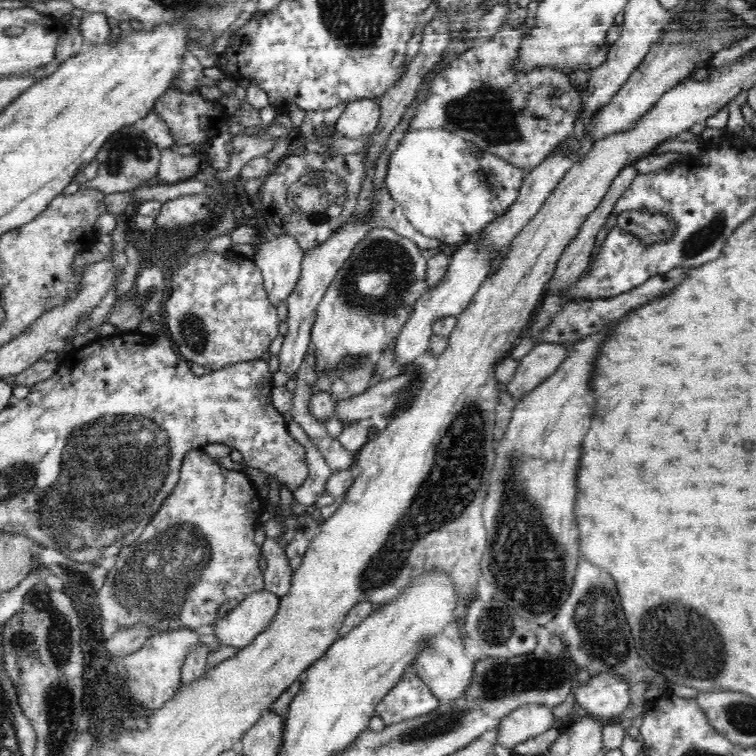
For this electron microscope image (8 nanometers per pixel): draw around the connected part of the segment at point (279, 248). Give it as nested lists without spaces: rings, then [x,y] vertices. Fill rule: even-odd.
[[[278,234],[272,240],[264,240],[258,254],[252,256],[256,266],[262,270],[264,274],[264,288],[268,292],[268,298],[272,300],[272,304],[278,304],[282,300],[288,300],[292,290],[296,288],[296,284],[300,282],[300,268],[302,268],[302,258],[304,258],[304,250],[300,248],[298,240],[292,234]]]

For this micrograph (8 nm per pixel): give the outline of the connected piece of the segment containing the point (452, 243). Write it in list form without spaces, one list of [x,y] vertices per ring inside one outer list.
[[[412,130],[400,142],[396,152],[388,164],[386,186],[392,198],[402,206],[408,222],[414,226],[416,232],[428,238],[436,238],[442,242],[444,250],[456,250],[464,246],[468,240],[476,240],[480,232],[490,224],[504,216],[512,204],[518,200],[522,184],[524,184],[524,170],[514,166],[512,162],[484,152],[462,138],[452,136],[444,130]]]

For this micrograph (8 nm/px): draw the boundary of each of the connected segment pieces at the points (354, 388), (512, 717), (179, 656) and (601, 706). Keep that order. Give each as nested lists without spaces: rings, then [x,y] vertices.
[[[372,354],[364,360],[358,358],[348,358],[348,362],[342,364],[340,374],[330,374],[320,378],[314,386],[314,392],[318,390],[328,390],[334,398],[334,402],[350,400],[354,396],[362,396],[368,388],[372,388],[372,376],[374,376],[374,366],[382,358],[382,354]]]
[[[544,704],[520,706],[520,708],[512,710],[512,714],[508,714],[500,722],[498,744],[514,750],[520,742],[550,730],[556,722],[558,722],[558,718],[554,716],[550,706],[544,706]]]
[[[170,630],[170,632],[164,632],[164,634],[152,636],[138,652],[124,656],[122,660],[126,662],[126,666],[130,670],[130,676],[124,678],[130,696],[138,704],[142,704],[144,710],[158,712],[182,688],[182,668],[184,668],[184,664],[188,660],[188,654],[194,652],[194,648],[198,648],[198,646],[206,646],[208,656],[214,656],[226,644],[220,642],[216,632],[202,634],[198,630]]]
[[[604,672],[590,676],[586,682],[576,682],[572,694],[576,694],[576,706],[582,714],[590,714],[604,722],[618,722],[626,706],[630,706],[630,688],[622,676]]]

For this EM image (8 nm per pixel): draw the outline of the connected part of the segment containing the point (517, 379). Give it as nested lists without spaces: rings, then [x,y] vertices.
[[[548,340],[540,342],[528,356],[520,360],[518,372],[510,382],[510,386],[506,386],[506,390],[516,400],[524,398],[528,392],[540,386],[546,378],[550,378],[566,360],[566,356],[568,356],[568,350],[564,348],[564,344],[548,342]]]

